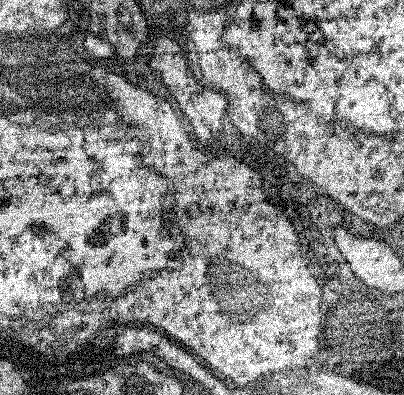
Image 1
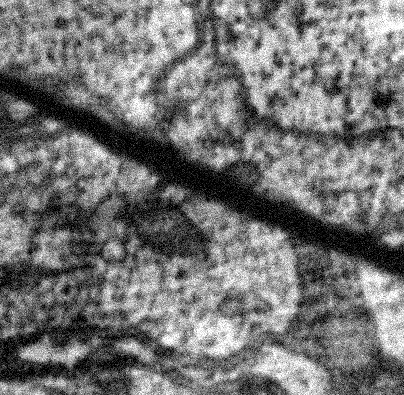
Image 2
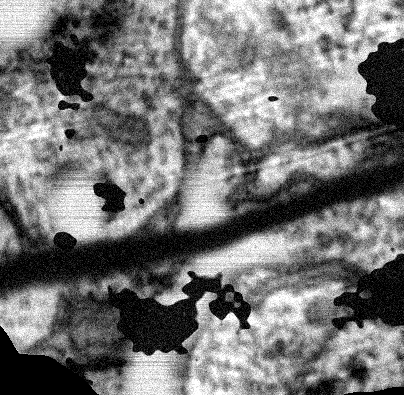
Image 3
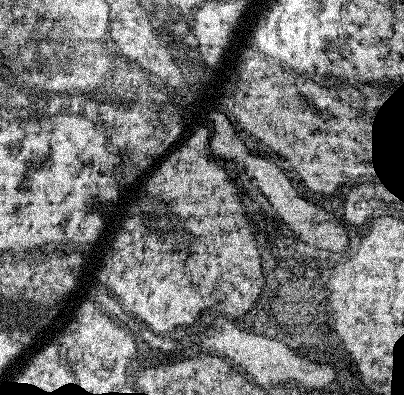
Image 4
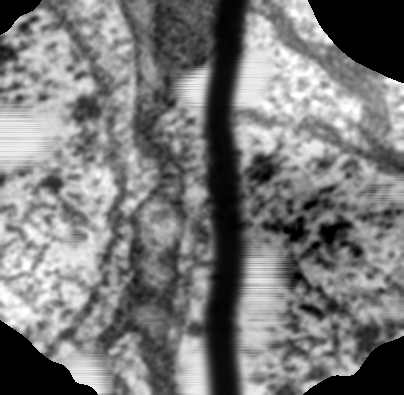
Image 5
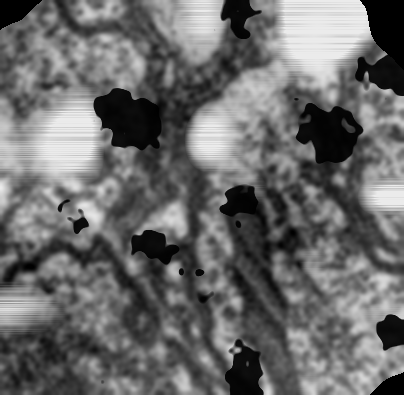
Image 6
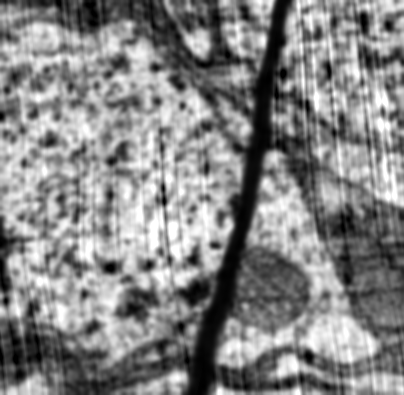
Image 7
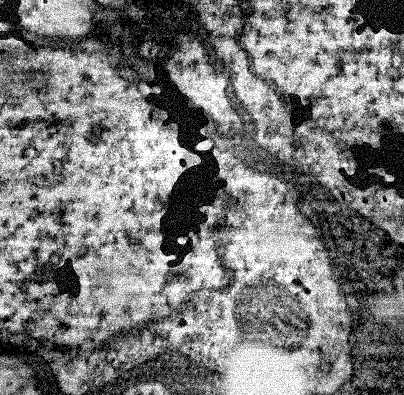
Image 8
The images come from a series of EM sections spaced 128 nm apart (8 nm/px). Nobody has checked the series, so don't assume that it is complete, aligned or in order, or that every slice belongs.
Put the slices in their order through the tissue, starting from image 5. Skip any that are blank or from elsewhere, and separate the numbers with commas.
5, 7, 8, 1, 4, 2, 6, 3

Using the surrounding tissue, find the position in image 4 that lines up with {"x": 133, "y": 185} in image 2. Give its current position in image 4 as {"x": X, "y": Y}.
{"x": 124, "y": 166}

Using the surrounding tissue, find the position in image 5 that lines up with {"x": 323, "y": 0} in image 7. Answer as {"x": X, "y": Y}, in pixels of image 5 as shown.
{"x": 1, "y": 205}

